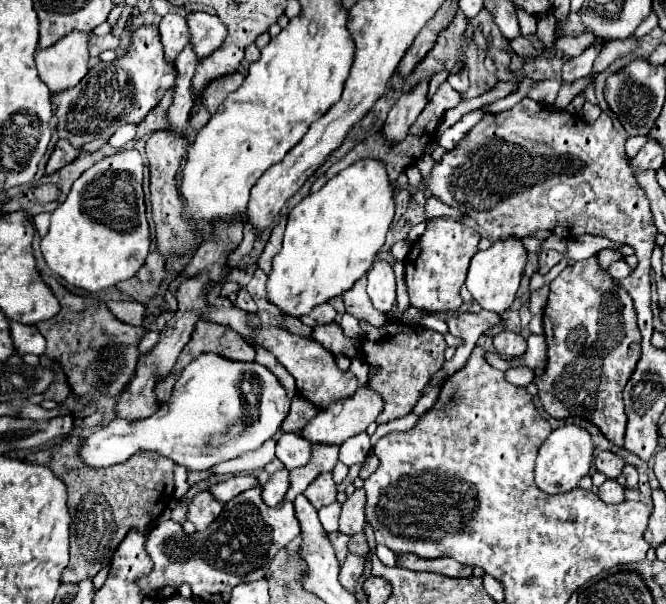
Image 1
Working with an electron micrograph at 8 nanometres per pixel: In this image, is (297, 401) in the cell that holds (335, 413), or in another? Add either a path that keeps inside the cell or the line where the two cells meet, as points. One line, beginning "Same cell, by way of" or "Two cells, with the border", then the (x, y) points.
Two cells, with the border (298, 433), (299, 429), (304, 428), (319, 410)

